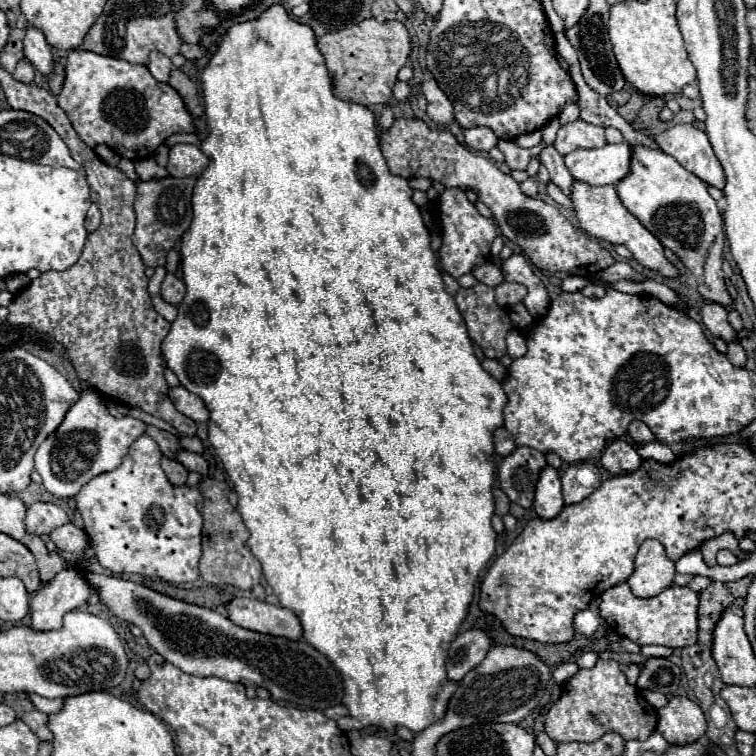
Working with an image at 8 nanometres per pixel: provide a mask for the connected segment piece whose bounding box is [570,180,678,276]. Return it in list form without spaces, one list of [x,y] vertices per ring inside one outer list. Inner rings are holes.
[[[574,180],[570,200],[574,206],[576,218],[580,222],[580,228],[586,230],[590,236],[602,238],[610,244],[624,244],[642,266],[646,266],[650,270],[658,270],[662,276],[676,276],[678,274],[678,270],[666,260],[664,246],[624,208],[614,186],[590,186],[586,182]]]

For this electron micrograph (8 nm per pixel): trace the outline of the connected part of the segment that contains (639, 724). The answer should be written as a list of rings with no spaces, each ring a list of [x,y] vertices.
[[[598,660],[596,666],[590,670],[578,670],[578,674],[564,684],[560,700],[546,714],[546,734],[554,742],[588,742],[590,744],[602,738],[606,732],[616,732],[624,740],[646,740],[656,730],[656,724],[658,724],[656,708],[652,708],[644,700],[644,696],[636,686],[628,684],[616,660]]]

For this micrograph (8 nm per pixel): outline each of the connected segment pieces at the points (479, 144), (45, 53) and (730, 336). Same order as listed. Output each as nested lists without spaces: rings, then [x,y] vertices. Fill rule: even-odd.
[[[480,126],[464,130],[464,140],[474,150],[490,150],[498,142],[496,134],[490,128],[480,128]]]
[[[28,26],[26,28],[26,36],[24,36],[24,56],[26,60],[44,76],[48,78],[54,72],[54,62],[52,62],[52,48],[46,42],[44,34],[34,28]]]
[[[712,302],[712,304],[706,304],[702,310],[700,310],[700,316],[702,316],[702,324],[712,332],[714,338],[722,338],[724,342],[738,342],[738,332],[730,326],[728,322],[728,312],[724,306]]]

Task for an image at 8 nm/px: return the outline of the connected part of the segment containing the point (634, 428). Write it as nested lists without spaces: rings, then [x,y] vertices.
[[[634,420],[634,422],[628,426],[628,434],[630,434],[632,440],[638,442],[638,444],[644,444],[644,442],[652,442],[652,440],[654,440],[654,434],[650,432],[650,428],[648,428],[642,420]]]

